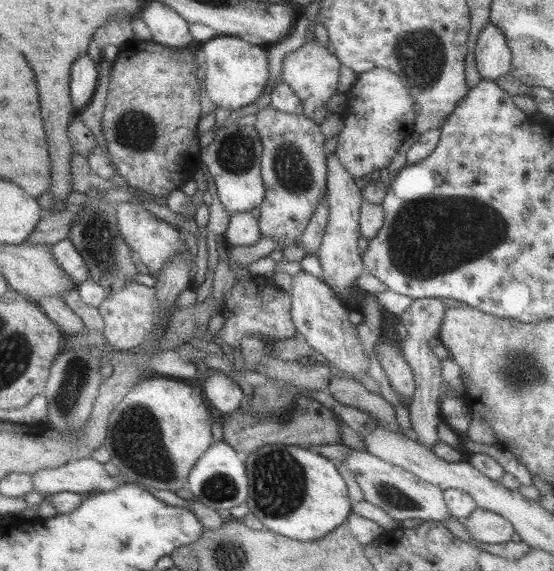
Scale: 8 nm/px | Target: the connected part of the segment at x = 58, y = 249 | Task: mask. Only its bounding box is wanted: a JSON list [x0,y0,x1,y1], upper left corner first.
[49,237,89,286]

